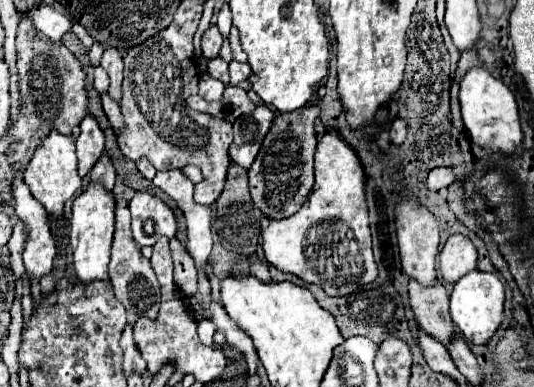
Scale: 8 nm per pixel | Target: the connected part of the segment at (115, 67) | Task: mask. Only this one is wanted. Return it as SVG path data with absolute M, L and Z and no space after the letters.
M106 47L100 65L106 69L106 73L108 73L108 77L110 77L108 95L110 95L114 101L120 103L120 99L122 99L122 89L120 89L120 85L122 85L122 71L124 71L124 63L122 63L120 53L118 53L116 49L112 49L112 47L110 47L110 49Z

